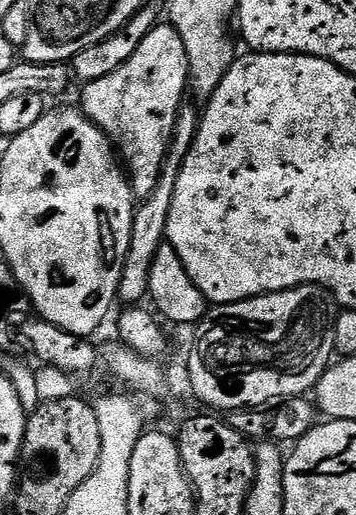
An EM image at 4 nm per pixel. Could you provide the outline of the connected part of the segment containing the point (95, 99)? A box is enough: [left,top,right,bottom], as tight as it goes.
[79,25,190,201]

